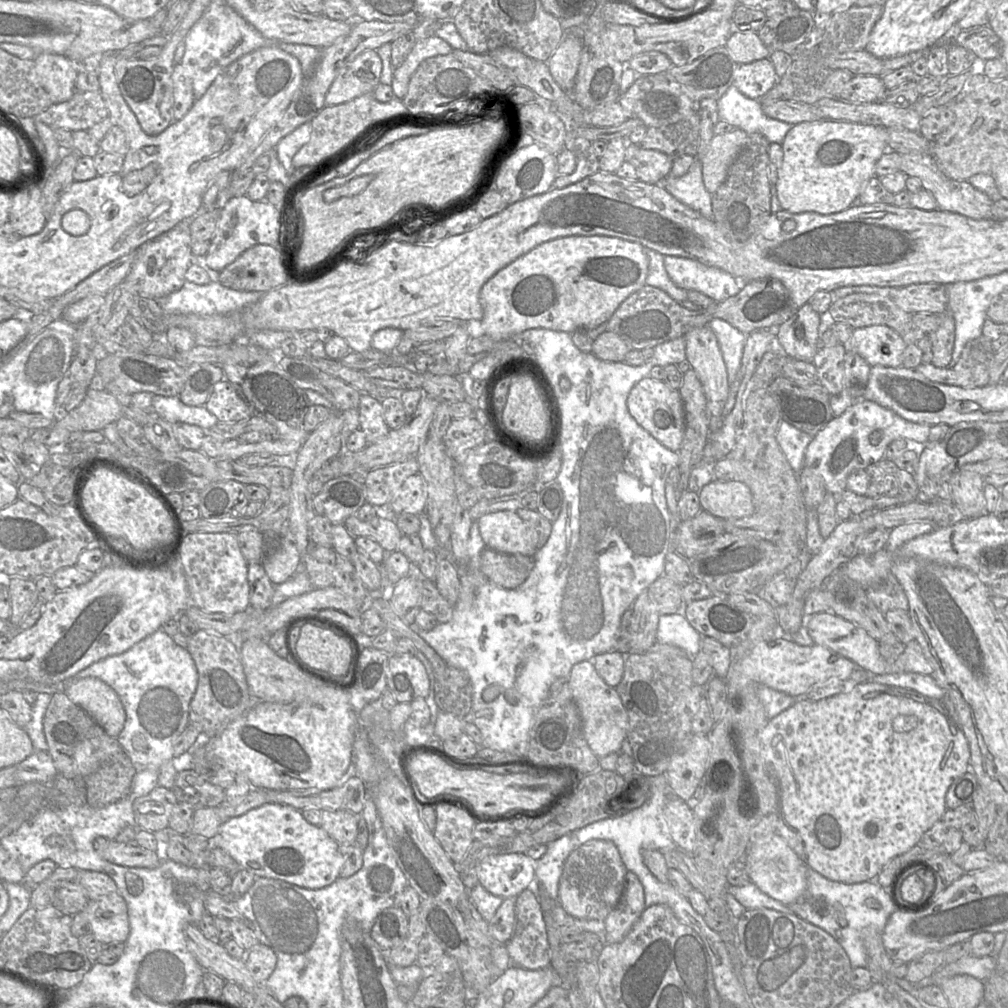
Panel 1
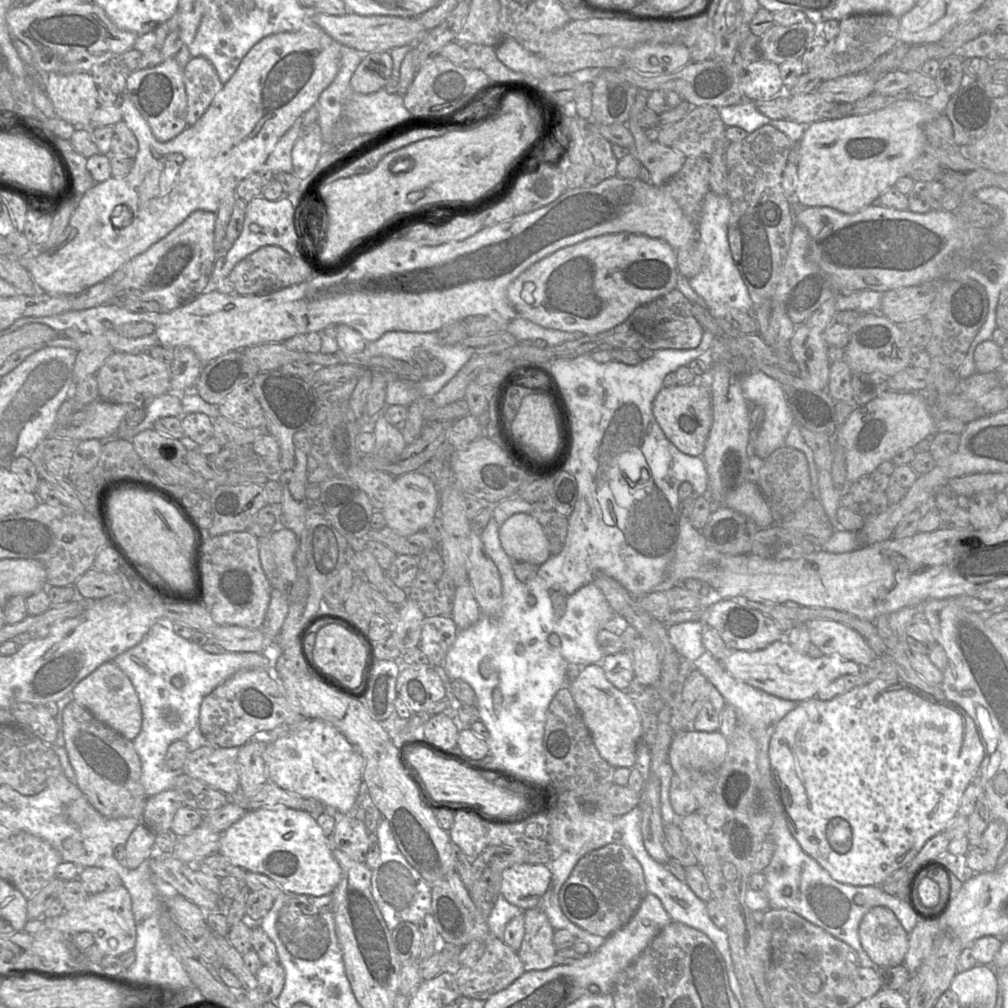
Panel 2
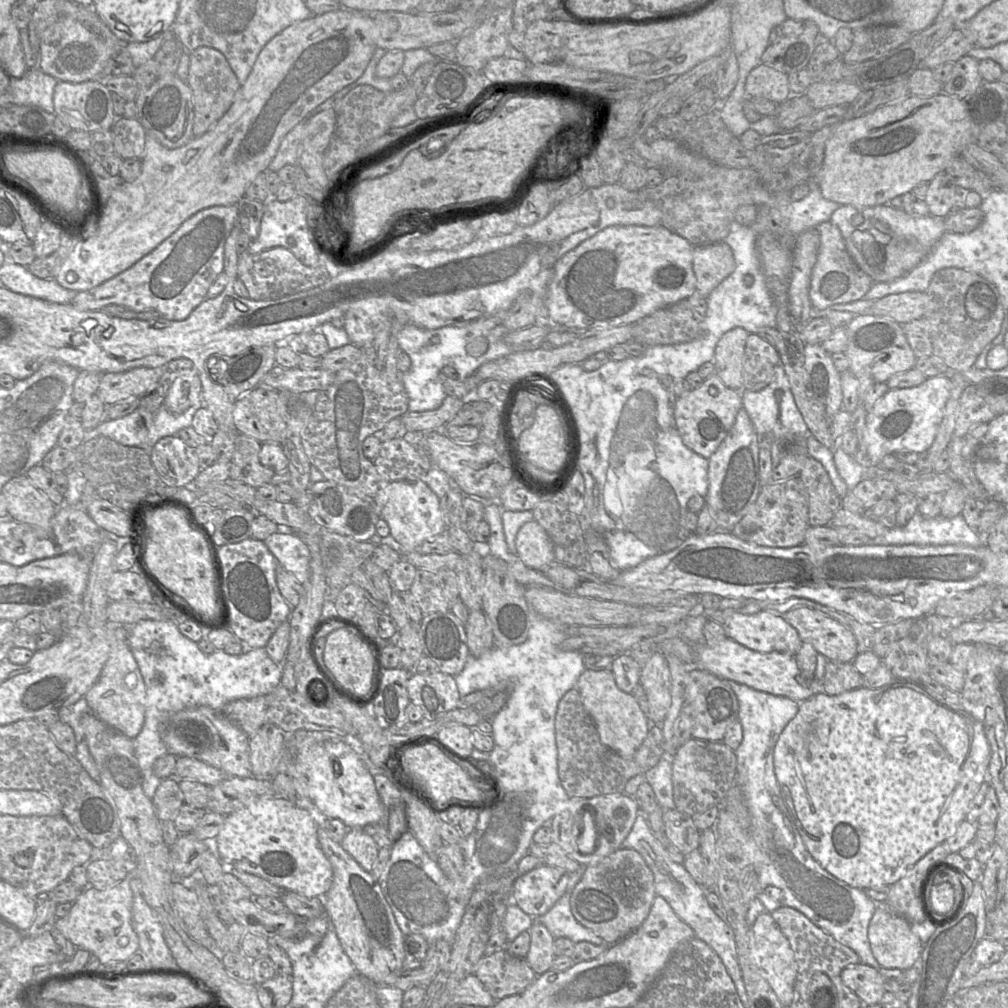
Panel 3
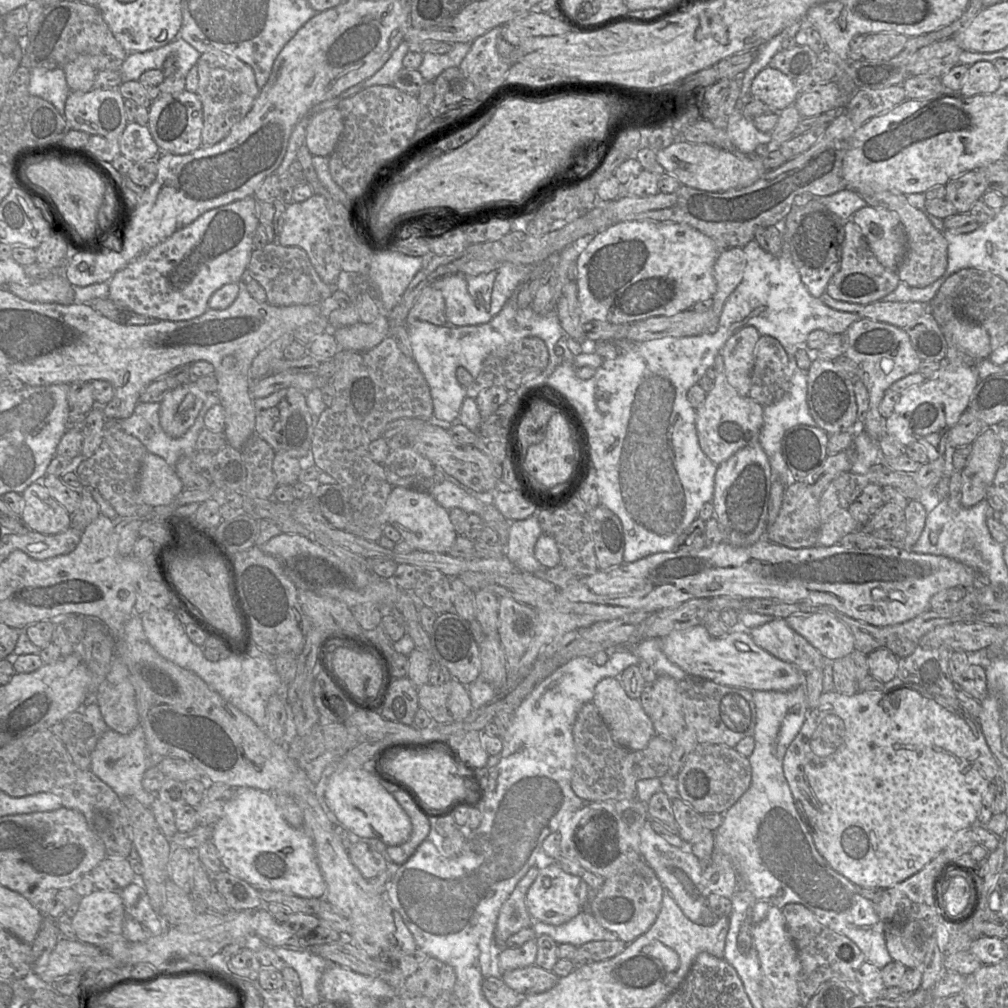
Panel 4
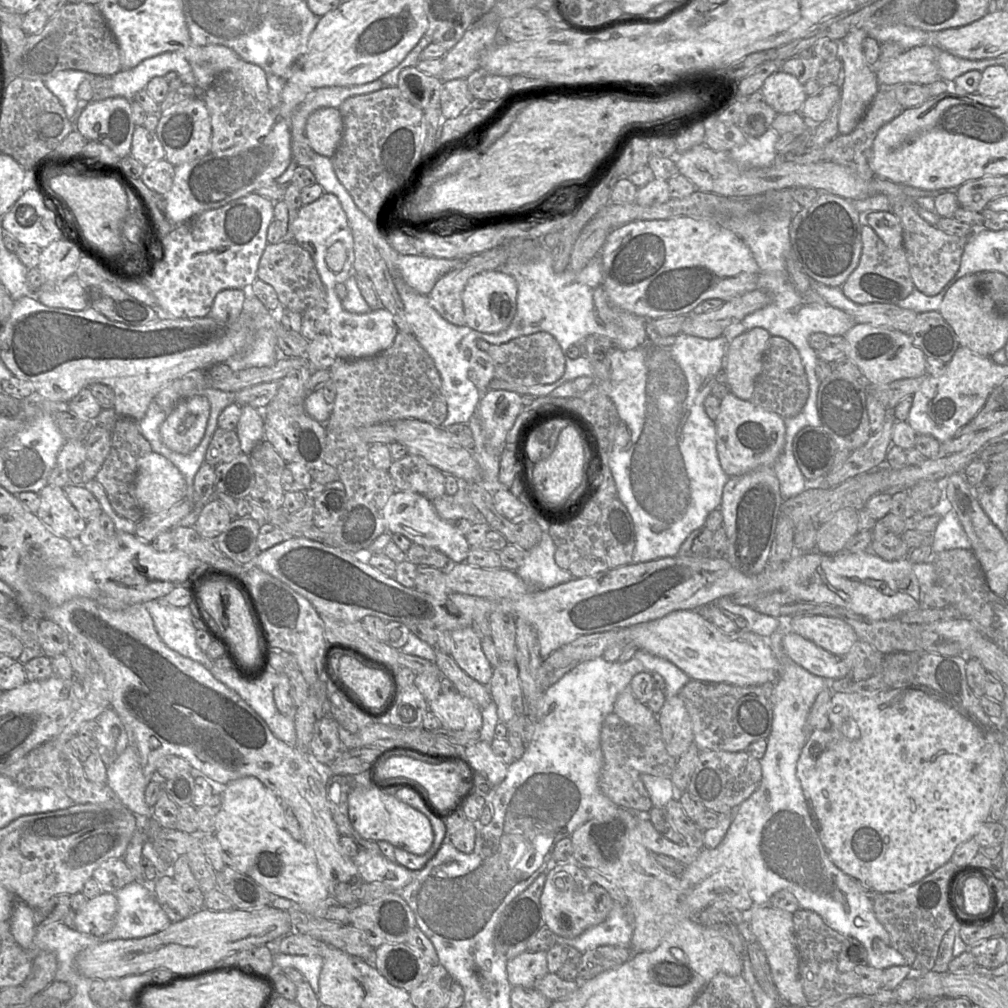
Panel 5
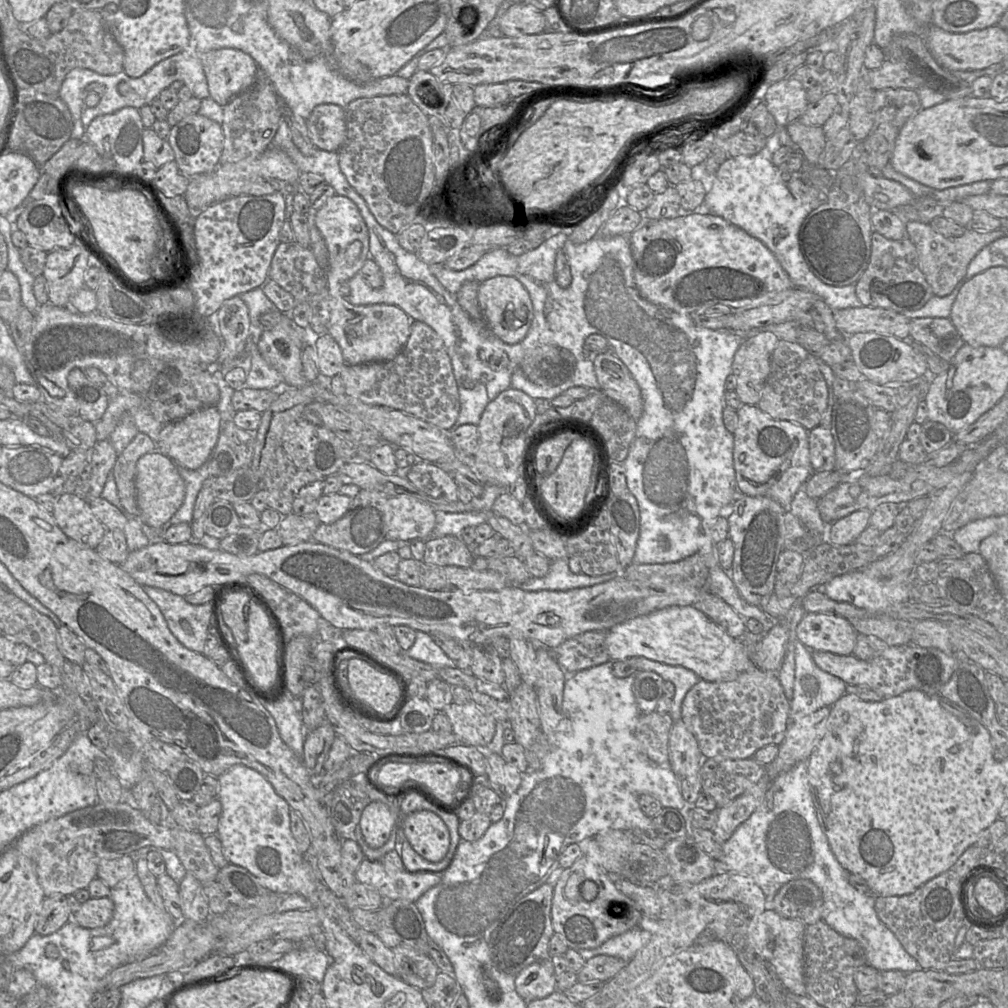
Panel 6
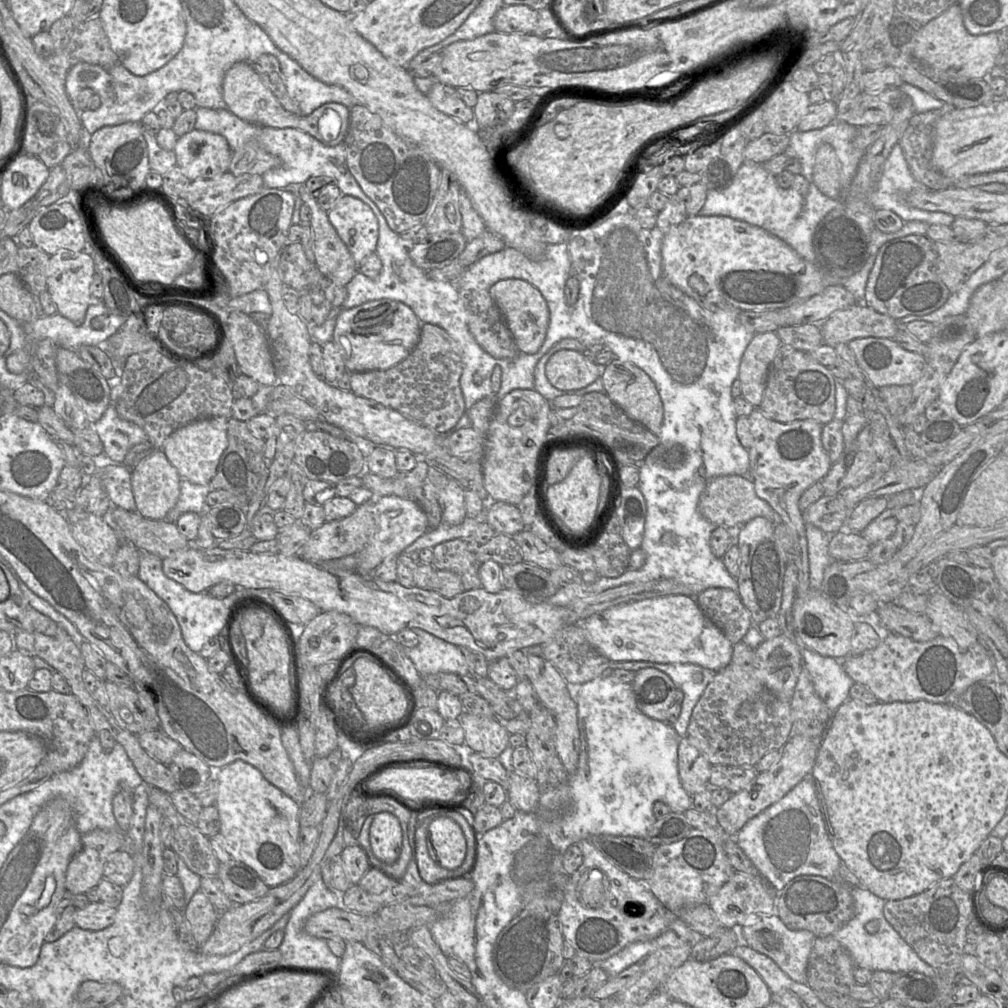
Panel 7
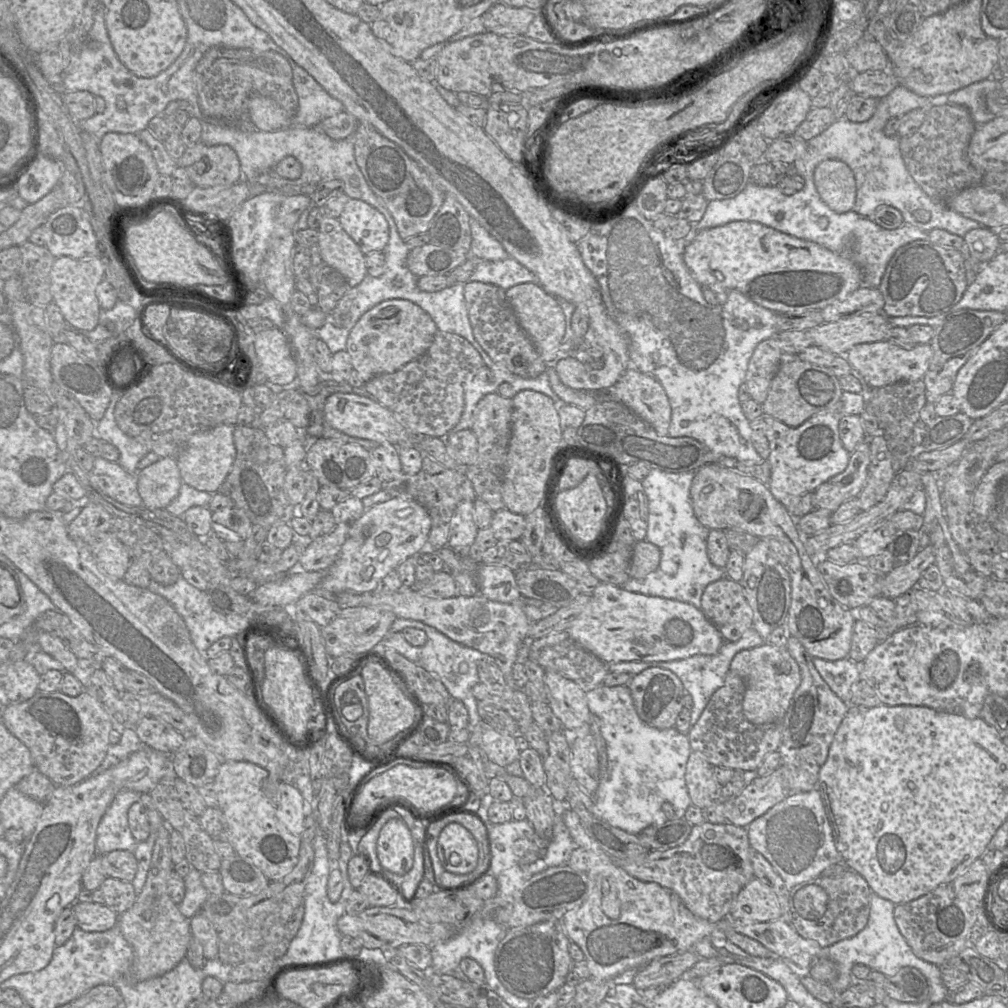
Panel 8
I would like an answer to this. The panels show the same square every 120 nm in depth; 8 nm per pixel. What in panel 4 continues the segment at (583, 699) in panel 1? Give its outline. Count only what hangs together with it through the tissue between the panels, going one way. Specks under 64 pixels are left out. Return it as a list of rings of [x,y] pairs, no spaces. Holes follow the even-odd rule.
[[[607,677],[597,683],[592,703],[607,724],[615,742],[625,748],[644,749],[656,734],[653,723],[639,699],[630,698],[617,677]]]

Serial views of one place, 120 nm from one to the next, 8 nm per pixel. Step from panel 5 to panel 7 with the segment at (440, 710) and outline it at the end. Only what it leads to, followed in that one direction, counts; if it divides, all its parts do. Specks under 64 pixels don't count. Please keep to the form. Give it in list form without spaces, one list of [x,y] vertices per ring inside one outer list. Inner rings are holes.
[[[463,712],[459,717],[465,744],[474,752],[498,758],[509,745],[510,733],[494,717]]]

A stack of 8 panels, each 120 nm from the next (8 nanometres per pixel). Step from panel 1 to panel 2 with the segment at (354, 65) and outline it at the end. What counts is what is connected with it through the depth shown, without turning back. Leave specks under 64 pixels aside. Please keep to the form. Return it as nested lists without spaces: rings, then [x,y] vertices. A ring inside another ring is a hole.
[[[389,52],[368,53],[350,79],[351,88],[360,94],[383,89],[391,77],[393,60]]]

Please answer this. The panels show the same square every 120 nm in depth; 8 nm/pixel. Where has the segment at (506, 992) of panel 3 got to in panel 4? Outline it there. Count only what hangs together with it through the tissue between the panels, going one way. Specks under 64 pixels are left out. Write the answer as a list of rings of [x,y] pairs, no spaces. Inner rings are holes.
[[[537,965],[503,972],[500,978],[508,987],[524,996],[546,992],[559,980],[555,973]]]

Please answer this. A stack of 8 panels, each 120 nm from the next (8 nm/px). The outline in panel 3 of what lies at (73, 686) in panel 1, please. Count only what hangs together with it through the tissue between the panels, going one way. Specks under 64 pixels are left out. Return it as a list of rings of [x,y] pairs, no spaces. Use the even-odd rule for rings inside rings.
[[[128,642],[112,649],[97,681],[85,694],[90,711],[111,728],[134,739],[141,731],[145,719],[146,688],[139,666]]]

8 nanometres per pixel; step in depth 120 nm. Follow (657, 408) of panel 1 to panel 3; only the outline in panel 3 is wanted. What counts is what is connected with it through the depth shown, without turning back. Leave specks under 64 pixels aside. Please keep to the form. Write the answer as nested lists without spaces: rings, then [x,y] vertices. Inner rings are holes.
[[[713,373],[699,388],[677,397],[674,419],[683,443],[698,455],[709,459],[734,425],[737,413],[743,408],[739,391],[727,388]]]

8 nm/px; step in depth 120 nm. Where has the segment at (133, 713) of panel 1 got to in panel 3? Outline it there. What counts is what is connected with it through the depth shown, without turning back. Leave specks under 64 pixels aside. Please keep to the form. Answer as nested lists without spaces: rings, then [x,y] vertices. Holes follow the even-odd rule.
[[[141,620],[130,627],[128,645],[139,666],[146,688],[145,719],[140,733],[133,739],[133,745],[142,775],[143,792],[152,800],[162,781],[154,774],[153,764],[158,758],[168,753],[162,738],[164,721],[187,708],[208,706],[216,711],[221,711],[228,702],[268,694],[281,685],[281,664],[276,664],[264,649],[257,648],[251,648],[239,655],[230,655],[223,650],[205,654],[199,649],[197,643],[181,634],[177,624],[173,621]]]

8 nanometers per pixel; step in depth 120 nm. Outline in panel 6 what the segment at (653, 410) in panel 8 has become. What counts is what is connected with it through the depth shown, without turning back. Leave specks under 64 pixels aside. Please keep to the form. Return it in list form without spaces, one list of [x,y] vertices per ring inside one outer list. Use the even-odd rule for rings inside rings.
[[[614,353],[596,354],[593,364],[600,389],[638,420],[643,413],[643,398],[627,366]]]

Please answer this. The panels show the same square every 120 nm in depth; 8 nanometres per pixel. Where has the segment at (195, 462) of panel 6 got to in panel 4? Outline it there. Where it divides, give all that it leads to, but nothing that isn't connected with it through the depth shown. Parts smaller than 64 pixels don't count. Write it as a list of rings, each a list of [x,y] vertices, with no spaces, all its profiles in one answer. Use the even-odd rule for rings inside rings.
[[[185,383],[172,390],[161,402],[160,425],[169,436],[183,436],[194,424],[206,392],[195,383]]]

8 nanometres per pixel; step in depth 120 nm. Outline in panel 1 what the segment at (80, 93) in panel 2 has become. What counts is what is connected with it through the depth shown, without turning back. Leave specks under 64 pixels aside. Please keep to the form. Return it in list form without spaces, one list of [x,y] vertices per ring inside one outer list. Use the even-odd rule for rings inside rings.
[[[36,53],[33,60],[40,83],[52,99],[52,104],[71,99],[78,72],[85,71],[83,61],[71,61],[53,53]]]

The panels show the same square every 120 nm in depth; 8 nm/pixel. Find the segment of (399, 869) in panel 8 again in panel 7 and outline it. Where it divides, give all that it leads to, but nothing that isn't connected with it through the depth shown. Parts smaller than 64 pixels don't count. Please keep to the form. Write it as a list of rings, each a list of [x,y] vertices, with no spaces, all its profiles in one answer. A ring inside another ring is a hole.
[[[390,812],[374,815],[369,841],[374,855],[382,862],[392,864],[402,850],[402,829],[398,818]]]

